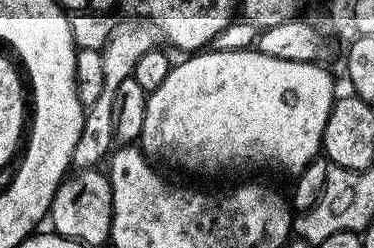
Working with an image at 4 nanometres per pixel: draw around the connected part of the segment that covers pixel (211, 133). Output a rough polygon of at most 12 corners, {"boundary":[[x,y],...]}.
{"boundary":[[203,49],[146,96],[140,147],[214,171],[319,158],[322,65]]}

